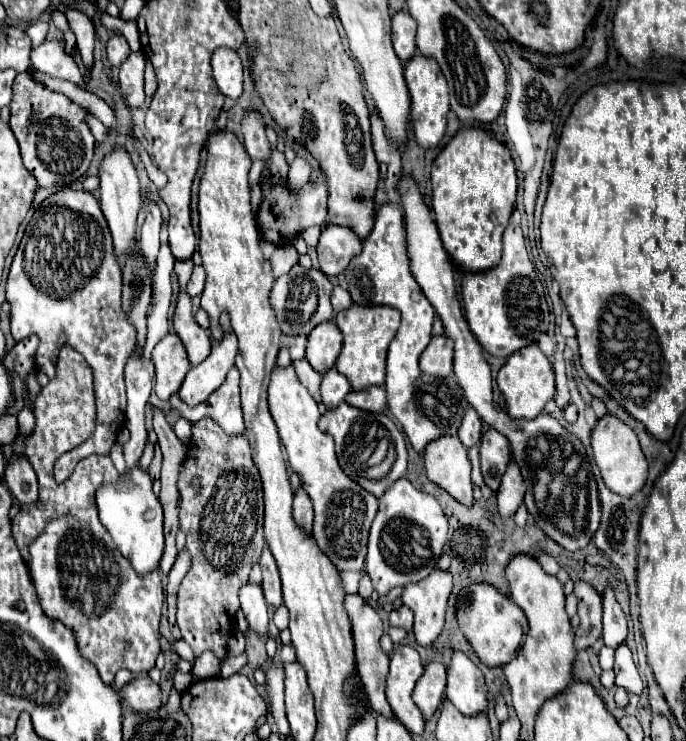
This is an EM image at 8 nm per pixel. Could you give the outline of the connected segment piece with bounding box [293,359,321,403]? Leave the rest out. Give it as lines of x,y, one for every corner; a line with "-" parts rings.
299,359
299,361
293,361
293,367
295,367
295,373
297,373
297,379
309,389
309,393
313,395
313,399
319,403
321,397
319,397
319,383
321,383
321,375
309,365
307,359

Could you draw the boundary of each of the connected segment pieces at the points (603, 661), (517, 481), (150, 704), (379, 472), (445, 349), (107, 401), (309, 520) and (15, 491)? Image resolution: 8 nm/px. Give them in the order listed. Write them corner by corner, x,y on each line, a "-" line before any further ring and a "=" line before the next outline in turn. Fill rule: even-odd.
601,647
599,651
599,665
601,669
613,669
613,655
615,655
615,649
609,649
609,647
=
515,461
509,463
507,473
503,475
501,487
497,491
497,503
499,503
499,513
503,517
513,517
517,507
523,501
523,493
525,493
525,483
523,477
519,473
519,467
=
147,675
129,681
123,687
121,697
129,703
131,711
155,711
161,707
161,687
=
341,403
337,409
327,411
319,419
319,429
329,433
335,439
335,451
341,469
355,481
363,479
367,485
367,491
381,497
383,491
401,479
407,469
407,449
405,449
405,437
395,427
395,423
385,413
369,413
363,409
355,409
347,403
-
379,463
385,463
383,467
375,467
-
385,471
385,473
383,473
=
443,333
439,337
431,337
425,353
421,355
421,371
435,377
447,377
453,371
453,343
=
65,187
51,197
47,197
41,207
33,213
31,221
27,223
25,235
19,243
19,249
13,257
9,279
7,279
7,303
11,305
11,335
17,341
25,339
27,335
39,337
39,347
35,351
35,371
47,373
47,377
55,375
55,365
51,363
51,353
57,349
59,333
67,333
67,345
75,347
81,355
88,355
88,364
95,375
95,405
97,405
97,429
95,433
81,443
79,447
71,449
69,453
61,455
55,465
55,479
63,483
75,469
75,465
85,459
87,455
109,455
111,445
117,439
117,433
125,425
125,381
123,381
123,367
127,363
129,353
137,343
135,325
123,315
121,307
121,269
113,255
113,241
107,227
107,221
101,213
97,199
81,189
=
299,487
295,491
295,499
293,499
293,517
295,521
305,527
307,531
311,531
313,525
313,503
309,499
309,495
305,493
303,487
=
13,457
9,467
5,469
5,483
11,491
11,495
23,505
23,503
35,503
39,501
37,491
37,477
33,467
27,463
25,457

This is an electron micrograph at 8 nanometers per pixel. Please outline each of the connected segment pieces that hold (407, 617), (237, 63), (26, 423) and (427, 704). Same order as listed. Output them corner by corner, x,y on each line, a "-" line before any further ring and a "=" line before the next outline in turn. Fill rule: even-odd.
399,607
389,613
389,623
391,627
403,627
407,633
413,629
413,613
409,607
=
217,47
217,51
211,55
211,67
221,93
237,99
243,93
243,63
237,51
229,47
=
23,407
23,411
17,415
17,419
19,419
19,431
21,431
21,435
27,437
33,431
33,425
35,425
35,417
33,417
31,409
=
429,663
425,665
423,677
417,681
417,687
413,691
413,701
421,709
425,719
431,719
443,699
447,683
447,669
443,663

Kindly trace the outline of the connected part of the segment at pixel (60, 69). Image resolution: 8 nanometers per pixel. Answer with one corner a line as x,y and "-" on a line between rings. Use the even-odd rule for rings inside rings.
45,39
39,47
31,49
31,63
35,69
57,77
57,79
67,79
73,81
75,85
83,85
85,77
73,59
71,53
65,51
61,41
57,39

